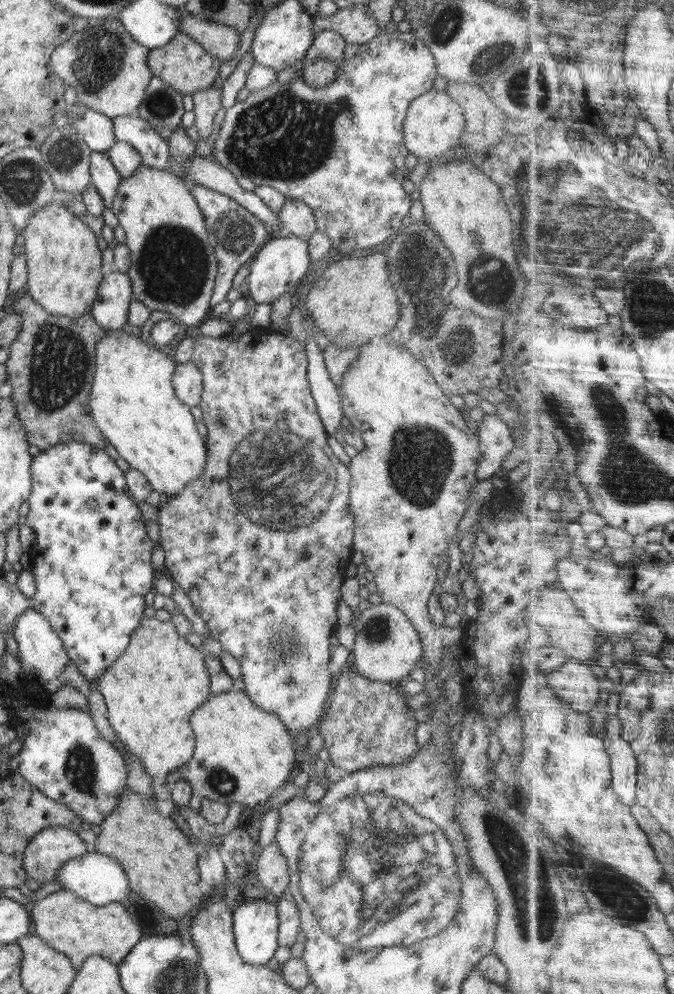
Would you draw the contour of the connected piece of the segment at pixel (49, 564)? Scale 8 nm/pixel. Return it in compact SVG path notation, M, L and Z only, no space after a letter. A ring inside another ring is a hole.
M74 442L67 444L51 445L49 448L40 451L38 456L34 457L31 463L32 488L28 500L30 512L27 514L26 525L30 526L36 534L32 549L30 550L31 567L36 581L36 592L31 601L31 607L39 612L48 620L54 632L60 637L67 650L69 660L78 668L78 672L86 680L96 681L108 666L112 666L122 652L128 648L130 634L138 627L143 619L144 608L146 606L145 596L150 592L153 583L156 581L156 571L152 568L151 556L155 545L147 534L142 515L135 499L127 490L125 473L118 468L115 461L105 453L103 449L82 443Z

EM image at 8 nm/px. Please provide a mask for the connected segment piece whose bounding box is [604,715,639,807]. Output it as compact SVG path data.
M613 715L605 736L613 760L613 786L622 802L633 807L639 802L639 760L631 742L623 737L623 719Z

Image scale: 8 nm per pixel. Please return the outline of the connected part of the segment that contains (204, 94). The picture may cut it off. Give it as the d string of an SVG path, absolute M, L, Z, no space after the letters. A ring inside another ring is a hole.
M209 87L208 89L196 92L193 95L195 114L195 126L199 136L211 142L214 138L212 128L214 128L214 116L222 108L221 90Z

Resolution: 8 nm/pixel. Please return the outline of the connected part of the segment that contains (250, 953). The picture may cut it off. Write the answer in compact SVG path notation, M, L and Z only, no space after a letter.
M260 898L246 900L238 906L232 912L237 952L248 964L264 966L279 948L276 904Z

